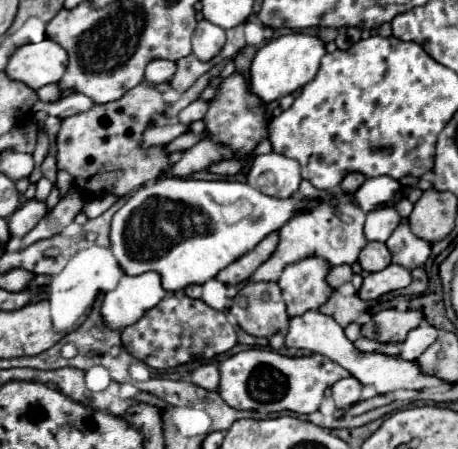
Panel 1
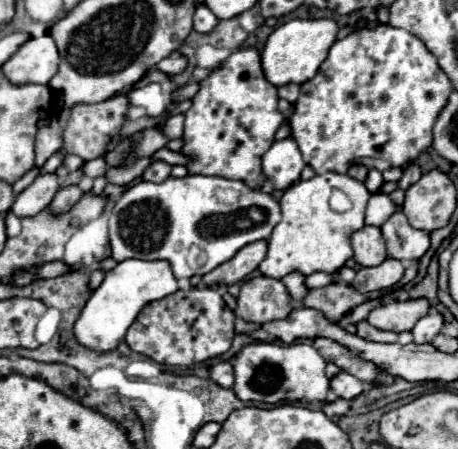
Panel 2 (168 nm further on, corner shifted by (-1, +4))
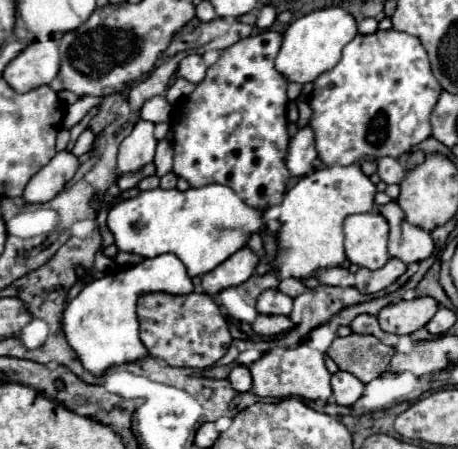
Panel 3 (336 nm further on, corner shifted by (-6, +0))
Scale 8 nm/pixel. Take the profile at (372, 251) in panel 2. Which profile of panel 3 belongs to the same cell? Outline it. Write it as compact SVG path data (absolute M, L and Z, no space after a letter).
M379 212L353 214L343 222L347 258L369 270L383 268L391 258L387 252L389 226Z

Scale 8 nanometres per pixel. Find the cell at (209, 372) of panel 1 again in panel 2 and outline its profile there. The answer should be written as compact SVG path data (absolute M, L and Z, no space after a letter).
M216 362L210 368L210 378L220 384L222 388L232 388L234 386L234 368L230 362Z

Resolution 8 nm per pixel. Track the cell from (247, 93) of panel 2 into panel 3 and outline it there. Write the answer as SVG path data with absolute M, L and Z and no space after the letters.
M263 32L239 40L237 44L223 50L223 56L207 68L207 76L197 84L195 92L189 94L173 114L171 140L175 148L173 172L185 178L193 188L217 182L233 188L247 204L265 210L283 200L283 192L289 180L283 156L289 144L287 130L287 80L275 70L273 60L279 52L281 34Z

